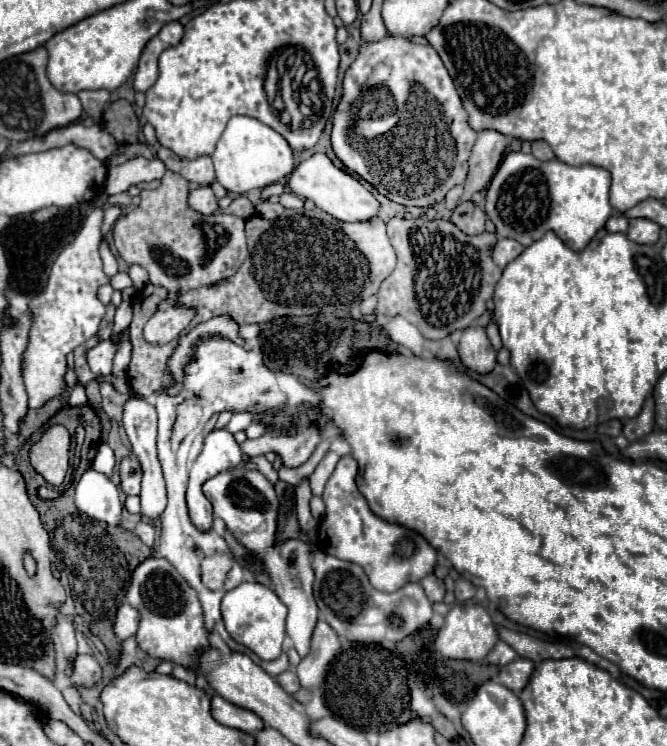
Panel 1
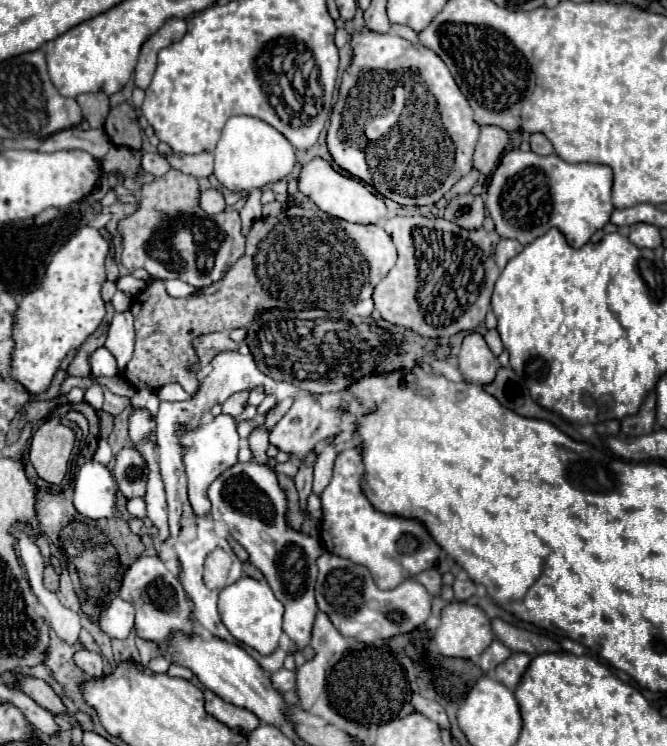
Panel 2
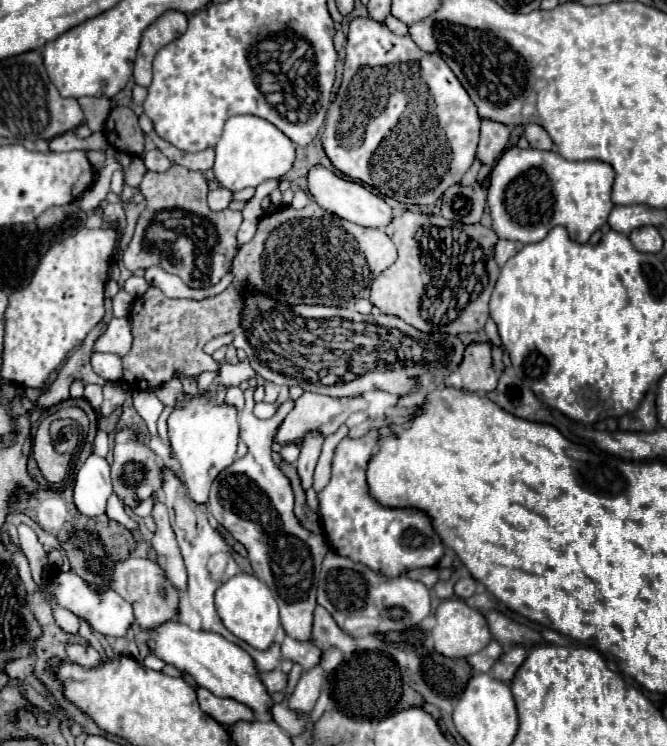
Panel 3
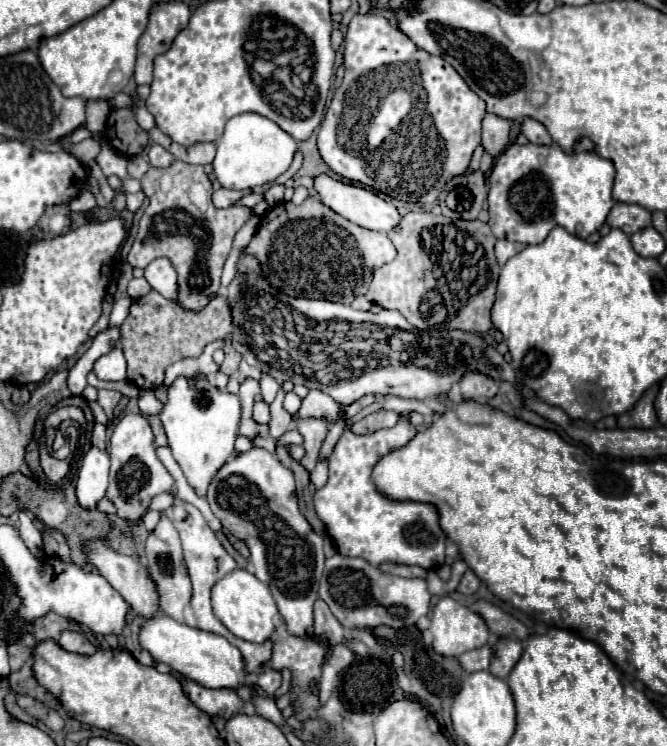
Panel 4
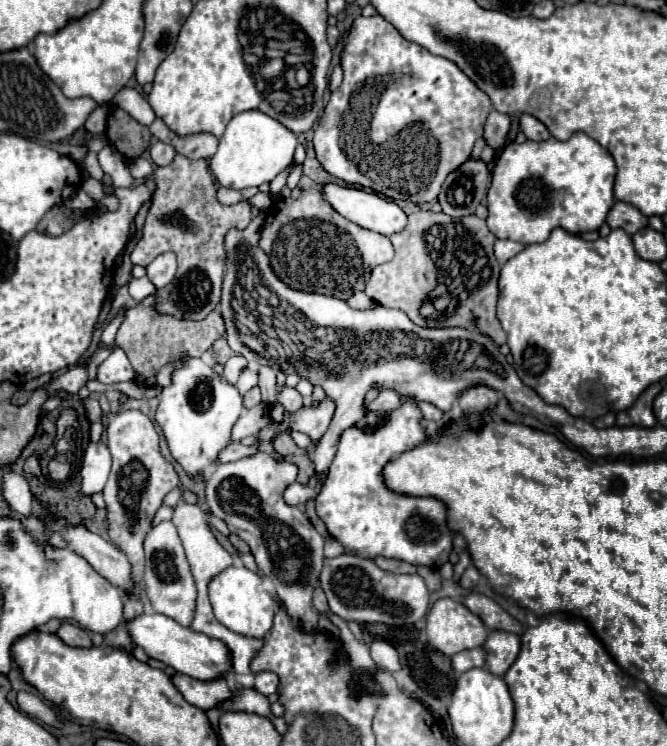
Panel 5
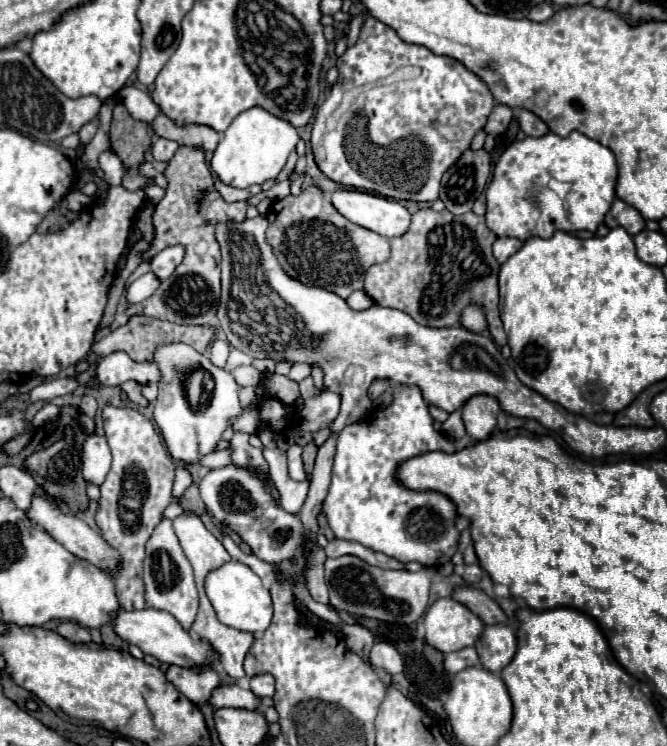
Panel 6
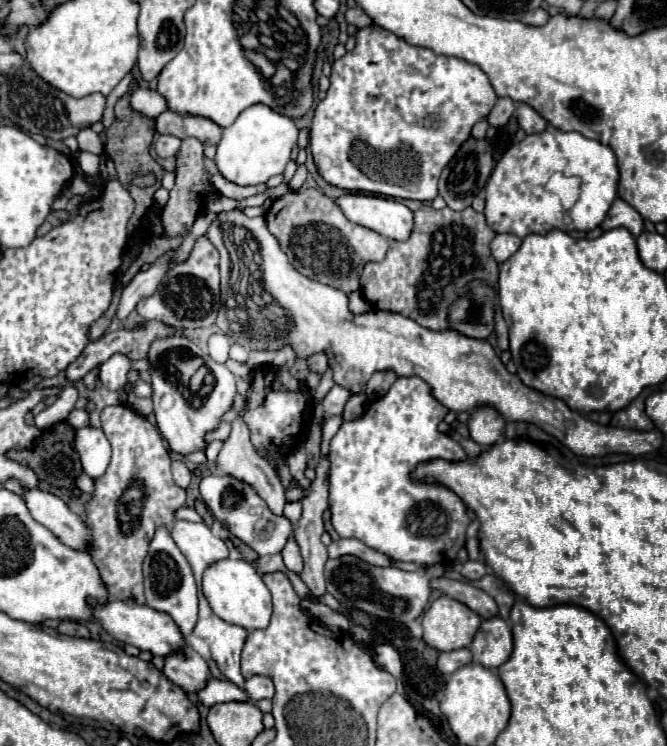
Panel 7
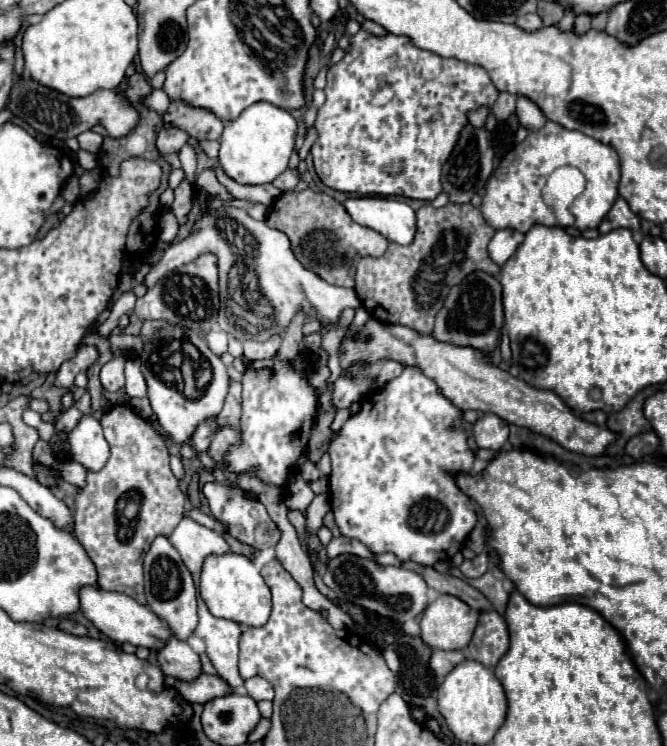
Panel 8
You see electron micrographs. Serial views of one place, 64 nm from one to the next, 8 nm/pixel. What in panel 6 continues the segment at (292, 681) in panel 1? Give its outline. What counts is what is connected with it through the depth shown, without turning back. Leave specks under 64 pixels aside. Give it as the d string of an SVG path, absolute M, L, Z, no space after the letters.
M258 674L250 678L250 690L258 696L274 696L274 678L270 674Z

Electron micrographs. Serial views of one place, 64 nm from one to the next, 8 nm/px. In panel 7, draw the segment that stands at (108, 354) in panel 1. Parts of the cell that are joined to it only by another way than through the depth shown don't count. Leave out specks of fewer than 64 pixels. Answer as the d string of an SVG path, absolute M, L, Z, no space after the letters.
M114 354L112 358L108 358L106 362L102 362L100 366L100 382L108 388L108 390L120 390L126 384L126 374L130 368L138 368L142 374L142 380L150 380L150 372L148 372L148 360L128 360L128 356L124 354Z

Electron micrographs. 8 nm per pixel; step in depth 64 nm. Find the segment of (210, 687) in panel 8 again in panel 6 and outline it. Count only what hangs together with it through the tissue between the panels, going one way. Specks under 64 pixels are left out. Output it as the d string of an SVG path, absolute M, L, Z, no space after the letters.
M238 684L216 686L208 698L208 704L216 708L224 708L224 706L252 708L252 710L260 708L260 700L250 690L242 690Z

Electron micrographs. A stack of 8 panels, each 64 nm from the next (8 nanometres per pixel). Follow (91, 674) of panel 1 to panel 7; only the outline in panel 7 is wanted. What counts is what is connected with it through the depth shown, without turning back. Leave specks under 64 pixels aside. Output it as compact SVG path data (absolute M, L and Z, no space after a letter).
M62 620L60 626L58 626L58 630L60 630L62 634L76 636L76 638L88 638L88 636L90 636L90 632L88 632L88 628L86 628L84 624L72 622L72 620Z

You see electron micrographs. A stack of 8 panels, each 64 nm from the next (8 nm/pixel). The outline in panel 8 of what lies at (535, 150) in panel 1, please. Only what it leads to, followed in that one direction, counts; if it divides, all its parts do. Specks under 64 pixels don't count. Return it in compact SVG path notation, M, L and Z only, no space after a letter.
M518 96L516 102L516 116L520 120L520 124L528 130L534 132L536 128L542 128L546 124L546 116L542 114L542 110L526 96Z

